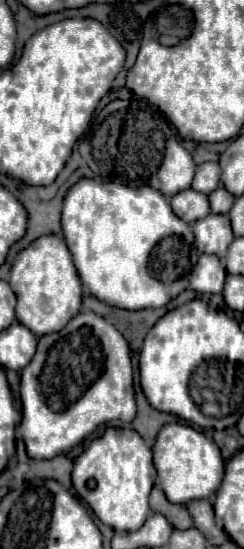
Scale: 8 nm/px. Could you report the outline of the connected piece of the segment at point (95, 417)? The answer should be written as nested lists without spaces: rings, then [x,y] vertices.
[[[82,311],[62,331],[38,339],[34,361],[30,361],[26,369],[22,369],[20,397],[22,397],[20,429],[28,455],[32,459],[52,459],[60,453],[68,453],[72,447],[90,437],[100,425],[112,419],[132,421],[136,417],[130,347],[114,325],[110,325],[92,311]]]

